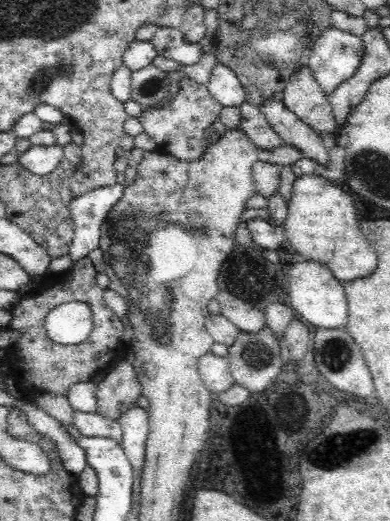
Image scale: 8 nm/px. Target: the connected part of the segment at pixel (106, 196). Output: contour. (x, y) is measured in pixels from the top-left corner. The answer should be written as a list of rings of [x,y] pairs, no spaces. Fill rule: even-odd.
[[[114,184],[105,188],[84,193],[70,203],[73,228],[73,238],[69,249],[74,261],[88,259],[88,254],[99,248],[101,226],[112,208],[116,204],[125,186]]]

